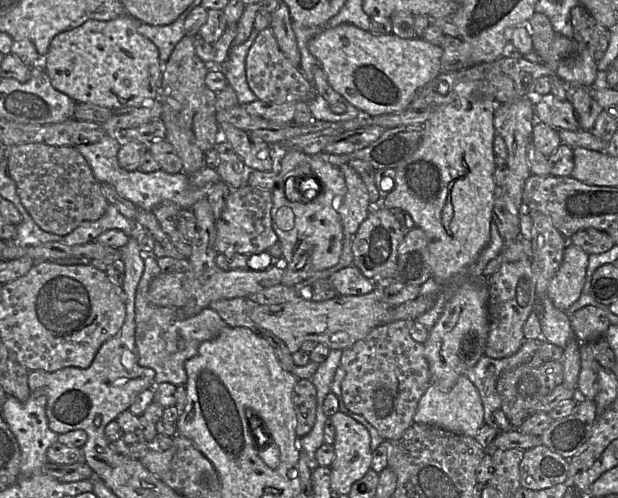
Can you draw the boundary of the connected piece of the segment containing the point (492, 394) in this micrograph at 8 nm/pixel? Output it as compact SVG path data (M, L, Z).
M543 337L534 340L524 340L522 346L515 354L502 359L494 359L483 355L476 365L465 373L465 376L479 393L484 412L484 424L494 426L492 413L500 409L501 406L501 399L496 391L498 377L503 372L526 363L544 341Z

